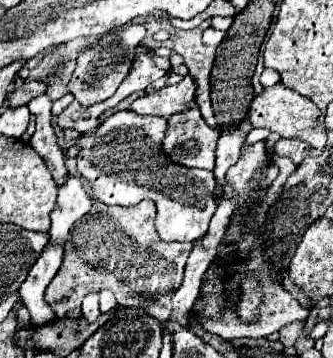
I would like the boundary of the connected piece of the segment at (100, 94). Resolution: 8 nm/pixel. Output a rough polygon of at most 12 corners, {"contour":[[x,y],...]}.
{"contour":[[130,23],[80,51],[68,89],[82,107],[116,93],[144,25]]}

